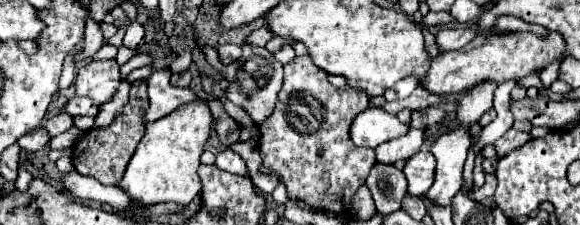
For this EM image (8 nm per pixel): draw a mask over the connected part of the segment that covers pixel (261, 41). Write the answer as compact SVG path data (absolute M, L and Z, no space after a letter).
M263 26L263 28L259 28L259 30L253 30L251 36L247 38L247 42L257 44L257 46L265 46L271 38L273 38L273 32L271 32L267 26Z

